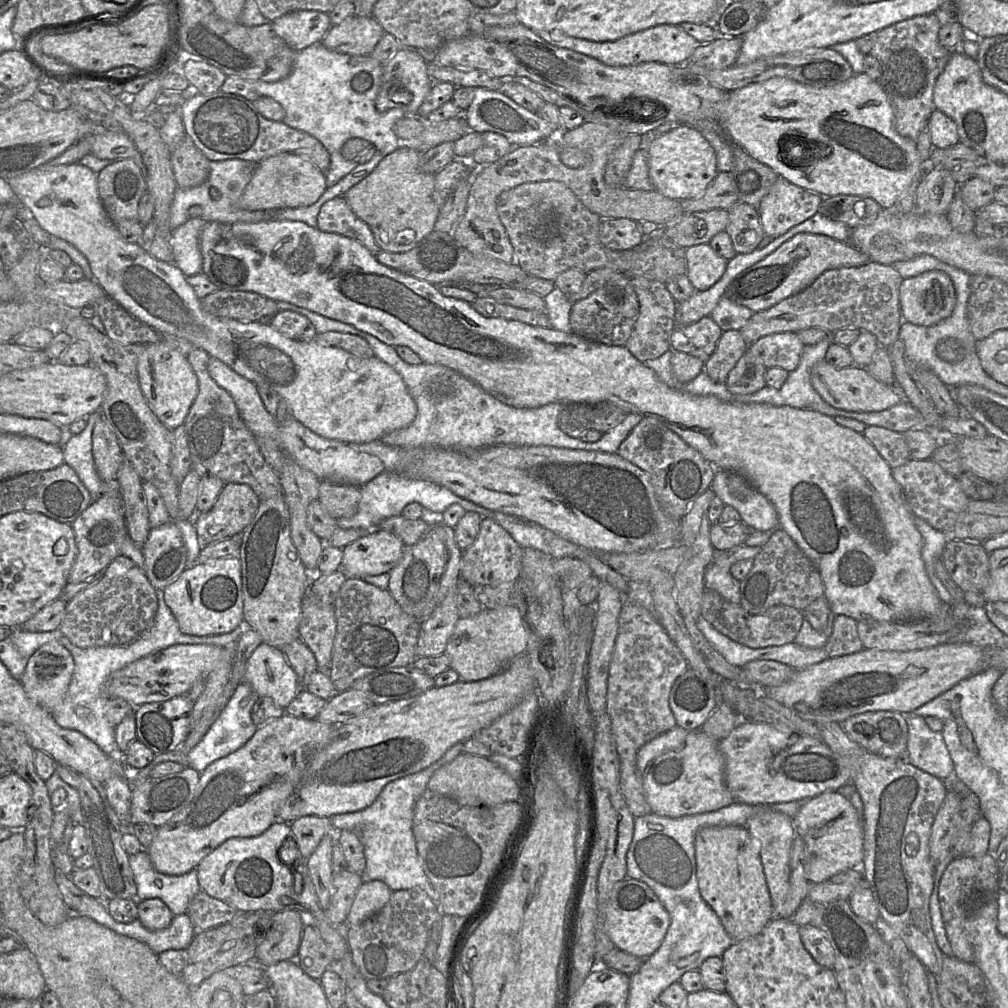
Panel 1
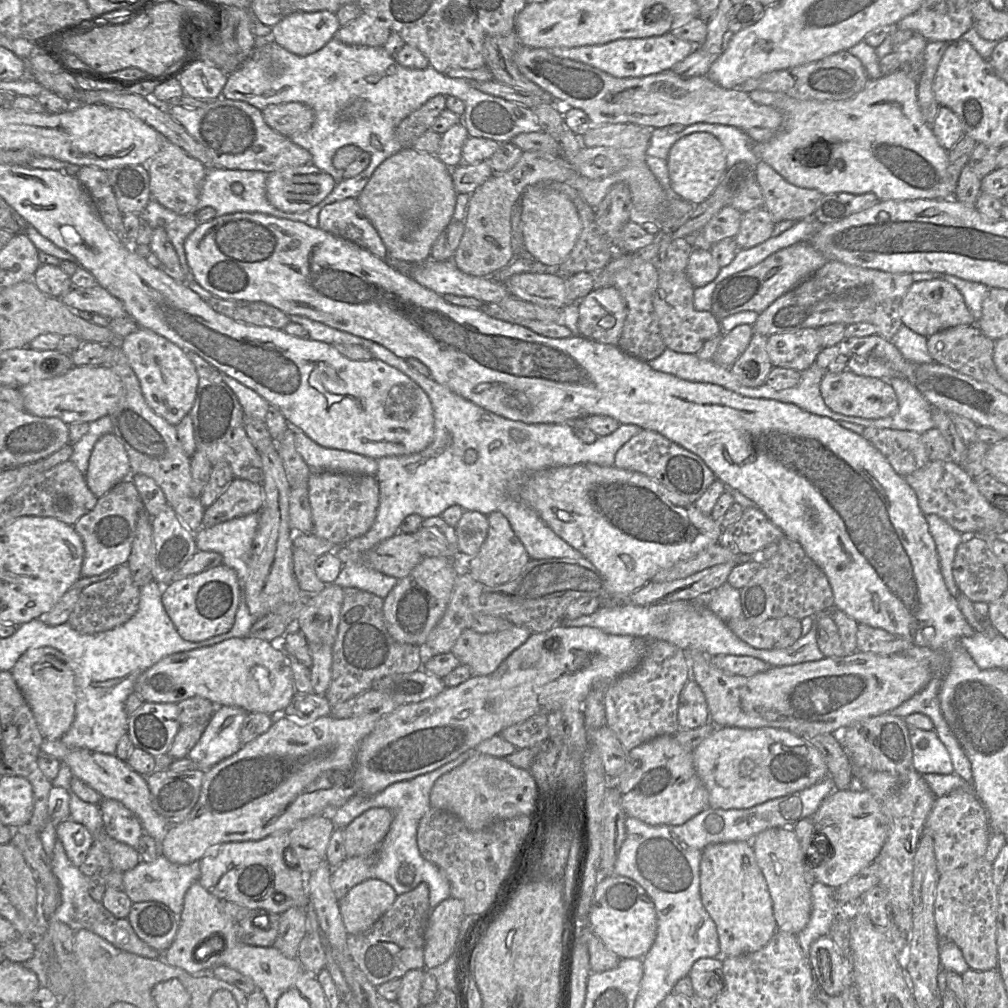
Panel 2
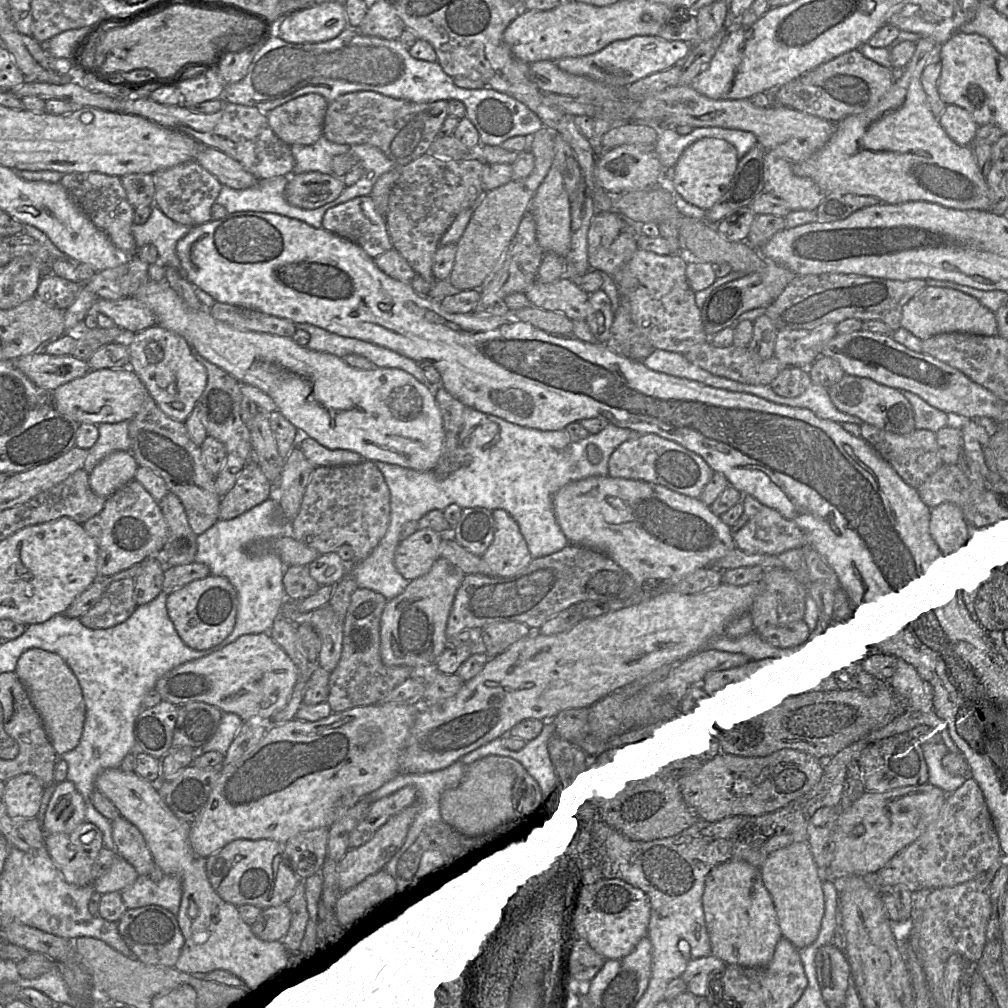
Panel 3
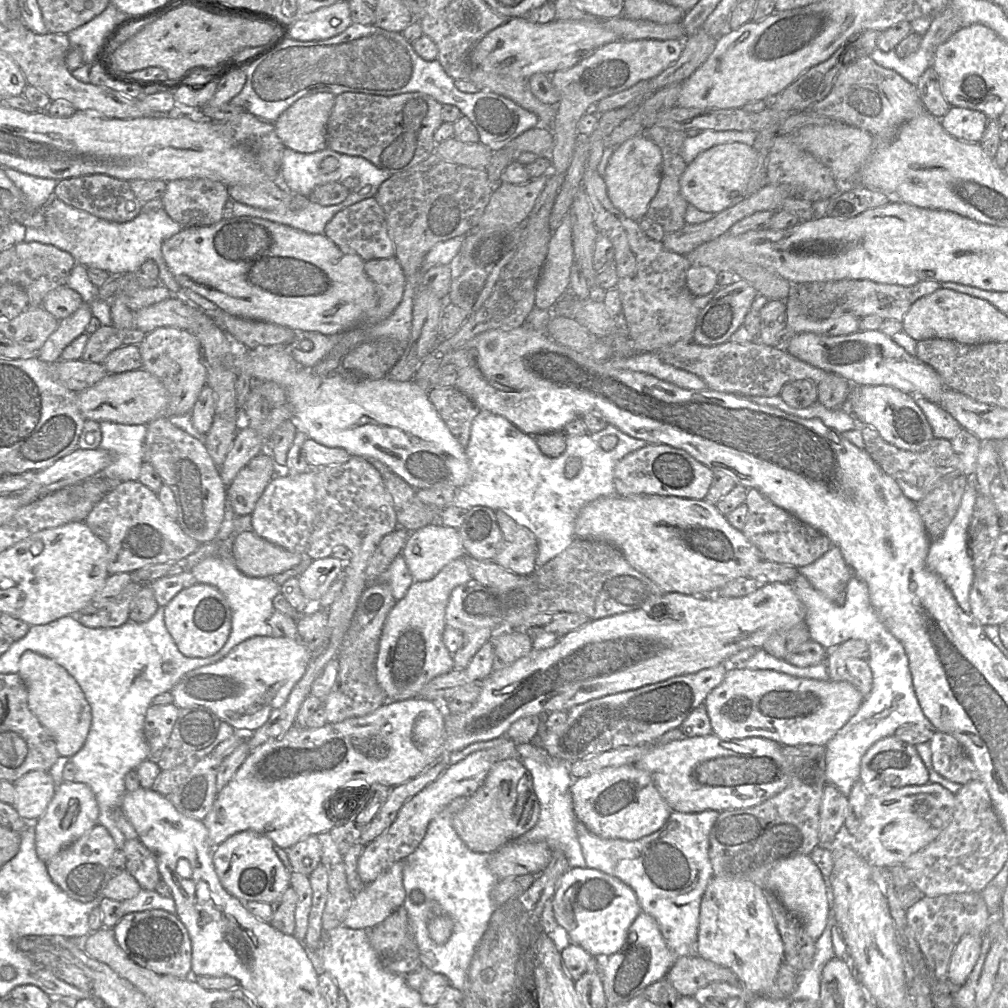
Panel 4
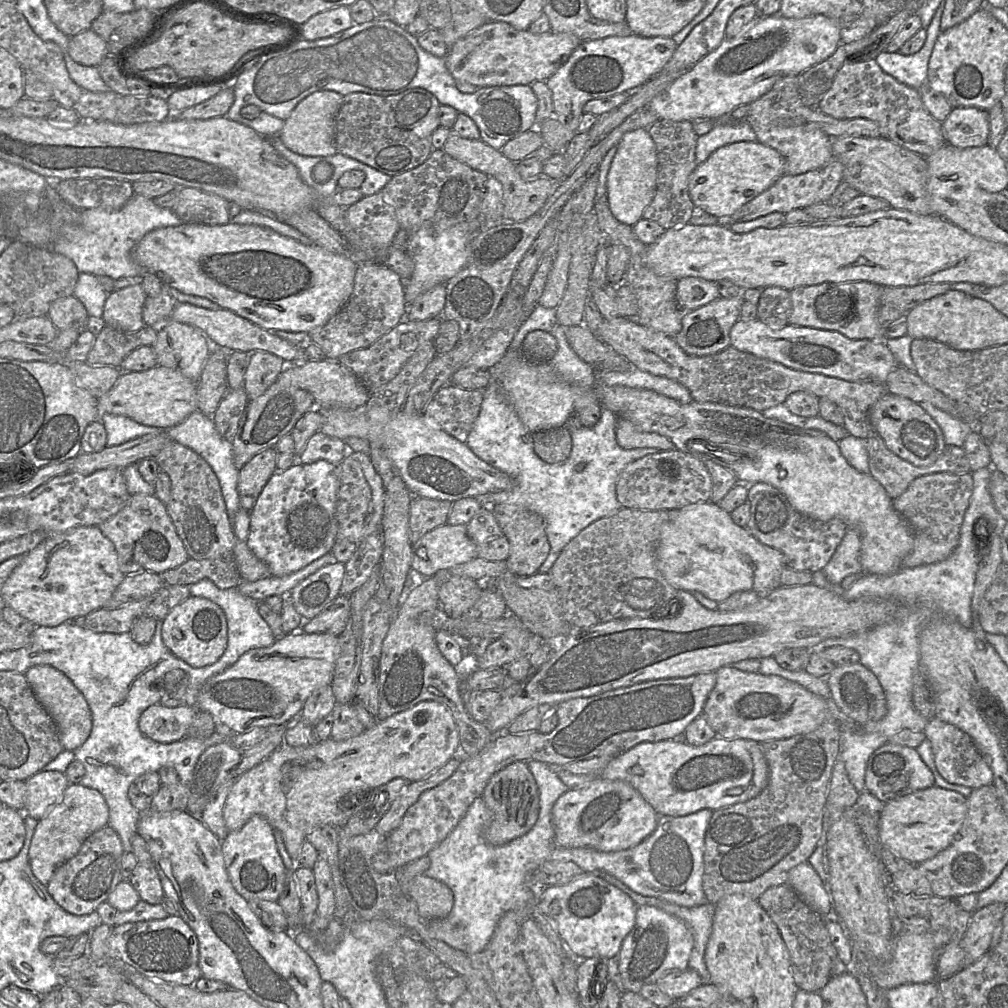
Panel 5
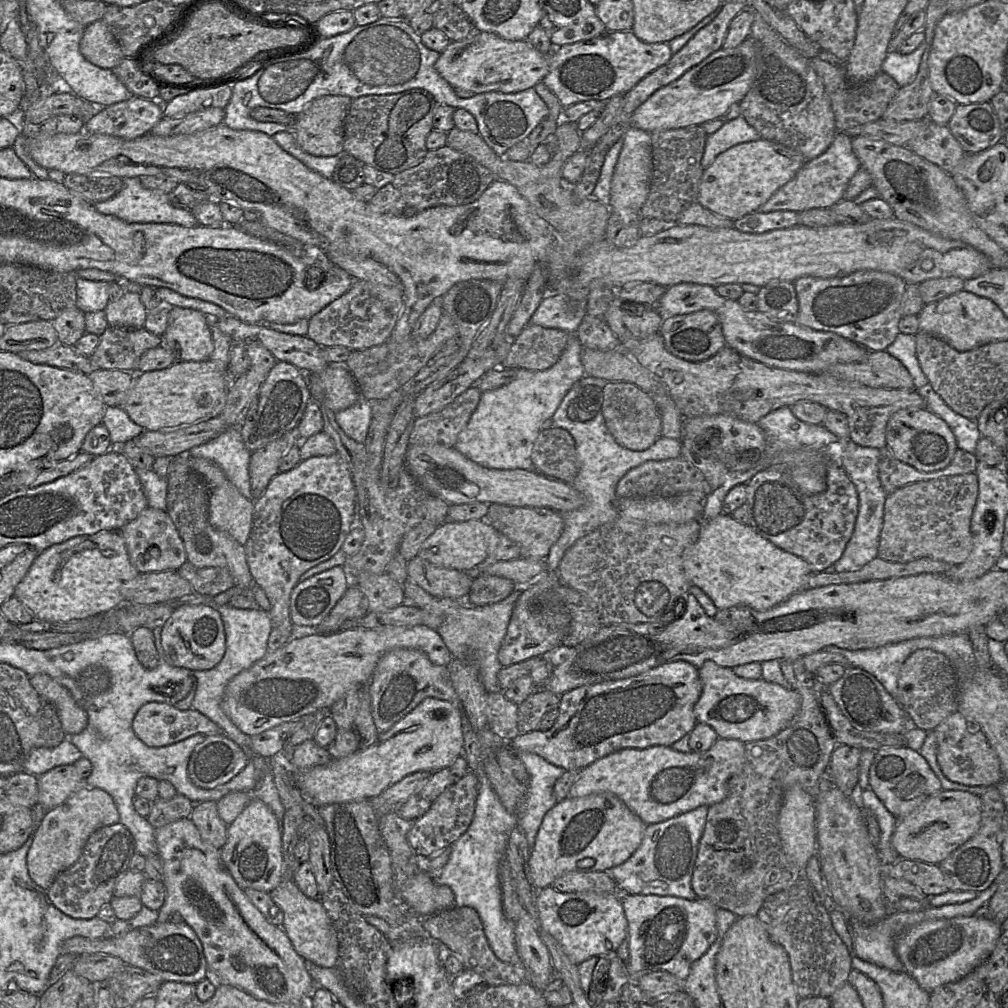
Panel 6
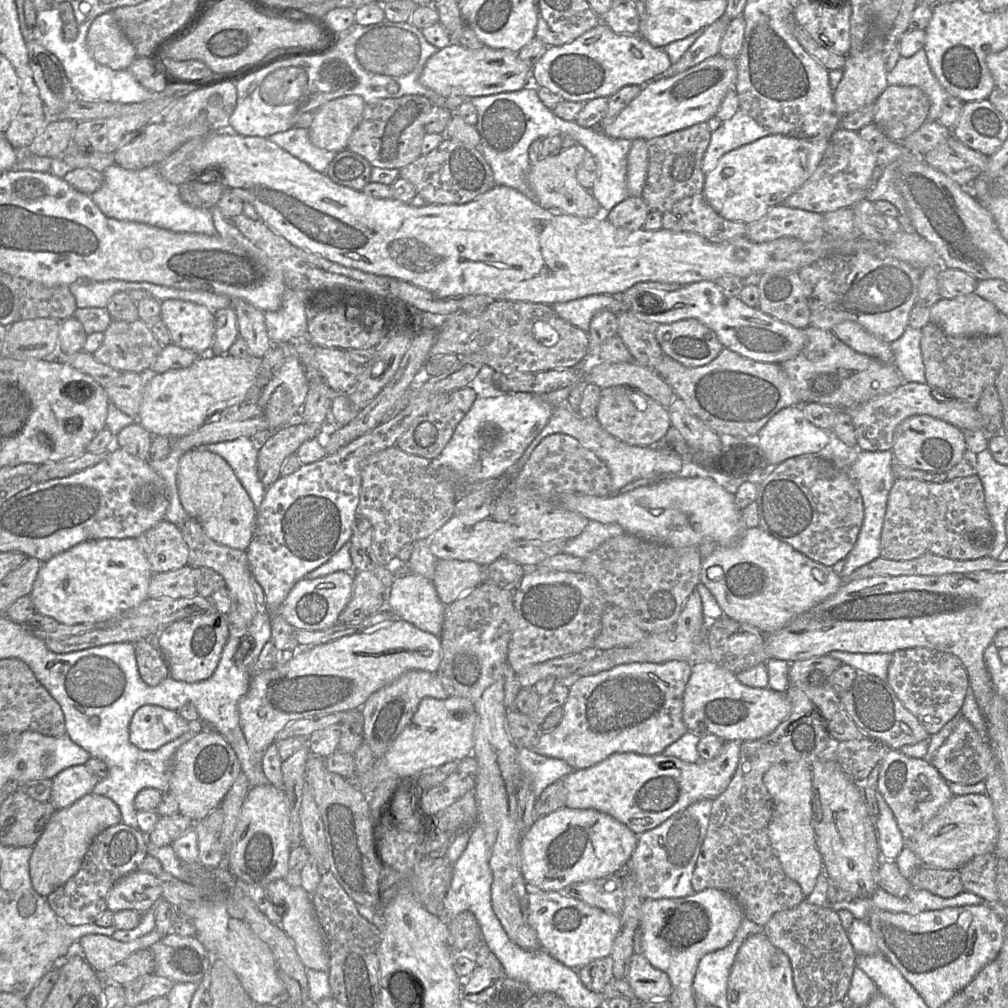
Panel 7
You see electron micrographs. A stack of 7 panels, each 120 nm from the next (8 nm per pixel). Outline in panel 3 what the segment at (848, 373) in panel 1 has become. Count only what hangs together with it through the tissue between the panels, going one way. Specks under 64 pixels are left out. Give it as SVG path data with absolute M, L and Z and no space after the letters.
M845 374L828 389L835 407L848 415L861 419L864 423L897 435L907 436L916 430L914 412L906 397L897 389L877 383L871 379Z

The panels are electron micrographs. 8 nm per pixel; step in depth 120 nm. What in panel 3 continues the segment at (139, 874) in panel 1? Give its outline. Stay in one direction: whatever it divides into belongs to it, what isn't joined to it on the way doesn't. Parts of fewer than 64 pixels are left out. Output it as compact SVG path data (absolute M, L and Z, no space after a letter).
M163 875L157 882L149 876L138 876L131 886L121 891L127 909L158 905L175 916L180 908L181 895L182 885L176 875Z

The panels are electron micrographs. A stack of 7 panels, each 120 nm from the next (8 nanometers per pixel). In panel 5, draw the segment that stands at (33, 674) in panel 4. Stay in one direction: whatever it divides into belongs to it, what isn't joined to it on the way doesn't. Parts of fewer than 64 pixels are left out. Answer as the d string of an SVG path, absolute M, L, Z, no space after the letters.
M37 665L27 670L25 677L39 703L55 722L64 750L74 751L89 737L92 730L90 708L72 681L49 665Z

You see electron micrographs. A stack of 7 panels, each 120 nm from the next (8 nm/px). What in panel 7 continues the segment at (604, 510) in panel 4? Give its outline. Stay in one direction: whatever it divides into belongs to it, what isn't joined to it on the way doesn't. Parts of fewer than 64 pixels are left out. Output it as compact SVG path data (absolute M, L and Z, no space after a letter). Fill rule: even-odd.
M760 527L743 528L732 546L718 547L705 558L701 563L700 582L714 596L724 615L750 624L765 635L781 630L843 585L843 579L832 567L811 560ZM714 566L723 571L719 581L707 576L708 569Z

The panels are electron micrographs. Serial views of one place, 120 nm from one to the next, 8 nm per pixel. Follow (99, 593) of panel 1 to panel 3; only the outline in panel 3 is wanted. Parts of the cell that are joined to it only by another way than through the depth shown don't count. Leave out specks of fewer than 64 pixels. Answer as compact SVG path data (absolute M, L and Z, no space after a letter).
M134 579L111 582L97 603L79 621L89 629L108 629L124 622L135 610Z

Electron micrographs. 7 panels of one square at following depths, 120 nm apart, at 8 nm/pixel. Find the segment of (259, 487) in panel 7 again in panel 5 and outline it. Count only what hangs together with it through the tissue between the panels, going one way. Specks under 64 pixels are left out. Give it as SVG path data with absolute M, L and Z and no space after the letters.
M198 410L192 412L184 421L166 431L173 441L196 452L211 467L219 481L228 518L232 521L236 512L241 509L237 493L239 470L234 465L232 441L226 440L218 433L212 417Z

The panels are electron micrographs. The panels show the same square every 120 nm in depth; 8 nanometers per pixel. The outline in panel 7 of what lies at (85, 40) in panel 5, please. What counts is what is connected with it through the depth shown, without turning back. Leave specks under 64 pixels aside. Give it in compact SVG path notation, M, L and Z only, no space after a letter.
M113 10L100 14L87 33L87 47L98 63L113 70L126 70L137 57L132 43L118 25Z

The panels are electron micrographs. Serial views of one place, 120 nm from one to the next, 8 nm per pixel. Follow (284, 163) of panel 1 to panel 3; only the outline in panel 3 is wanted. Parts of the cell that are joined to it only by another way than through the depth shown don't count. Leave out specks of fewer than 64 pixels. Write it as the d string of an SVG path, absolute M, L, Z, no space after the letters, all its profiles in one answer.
M319 172L288 175L286 201L295 207L312 210L335 200L344 190L343 179Z

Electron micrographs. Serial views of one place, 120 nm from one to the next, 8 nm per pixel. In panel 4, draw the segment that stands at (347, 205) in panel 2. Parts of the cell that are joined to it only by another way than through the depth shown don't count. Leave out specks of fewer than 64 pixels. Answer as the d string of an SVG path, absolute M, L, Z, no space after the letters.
M374 197L350 205L338 212L325 226L324 234L343 252L359 256L364 262L395 257L385 213Z

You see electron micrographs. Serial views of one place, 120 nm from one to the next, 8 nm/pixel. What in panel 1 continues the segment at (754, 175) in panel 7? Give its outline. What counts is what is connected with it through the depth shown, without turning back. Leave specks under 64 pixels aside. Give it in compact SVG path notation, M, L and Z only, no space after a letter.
M688 124L676 125L657 136L647 151L649 177L654 190L673 200L683 201L702 196L718 173L715 150L698 129Z

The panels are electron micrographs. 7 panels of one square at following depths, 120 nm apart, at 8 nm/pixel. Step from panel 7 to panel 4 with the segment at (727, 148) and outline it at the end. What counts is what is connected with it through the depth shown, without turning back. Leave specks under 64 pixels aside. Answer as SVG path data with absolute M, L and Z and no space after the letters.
M704 130L695 137L686 137L683 144L683 159L688 165L700 153L710 149L715 145L741 142L746 145L754 145L758 136L755 131L714 131Z

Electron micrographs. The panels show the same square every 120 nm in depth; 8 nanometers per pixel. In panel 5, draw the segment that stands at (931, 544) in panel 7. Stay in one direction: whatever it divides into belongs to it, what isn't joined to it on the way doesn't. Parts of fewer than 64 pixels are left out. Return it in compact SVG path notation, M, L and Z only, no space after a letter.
M940 472L916 478L900 497L893 499L894 509L907 522L914 537L913 548L902 560L901 568L933 564L950 556L959 542L961 524L972 492L970 472Z

